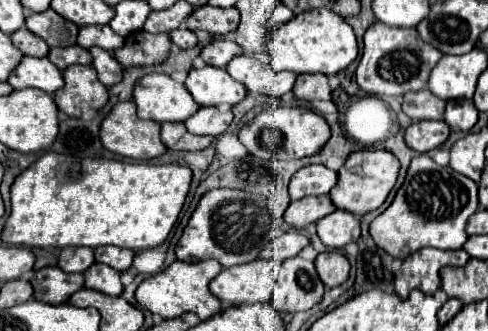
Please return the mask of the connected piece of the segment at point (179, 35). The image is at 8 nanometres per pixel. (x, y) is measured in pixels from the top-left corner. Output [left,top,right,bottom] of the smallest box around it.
[170,28,196,48]

